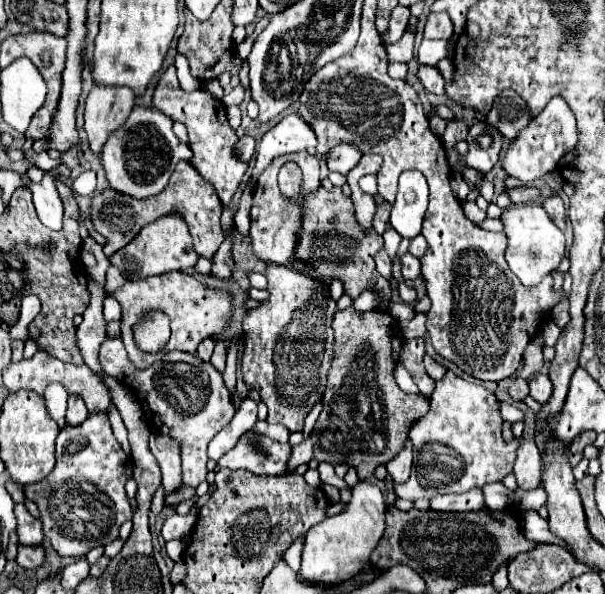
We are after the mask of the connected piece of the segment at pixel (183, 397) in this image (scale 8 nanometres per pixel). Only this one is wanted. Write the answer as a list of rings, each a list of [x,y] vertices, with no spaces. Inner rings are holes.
[[[106,338],[100,344],[98,362],[104,374],[134,390],[140,406],[144,408],[146,420],[156,434],[168,434],[180,442],[182,482],[194,488],[204,482],[208,474],[206,446],[210,444],[214,434],[234,416],[234,406],[230,404],[230,394],[224,386],[222,374],[210,362],[202,362],[198,356],[184,352],[170,352],[162,360],[154,362],[150,368],[138,370],[128,360],[120,338]]]

